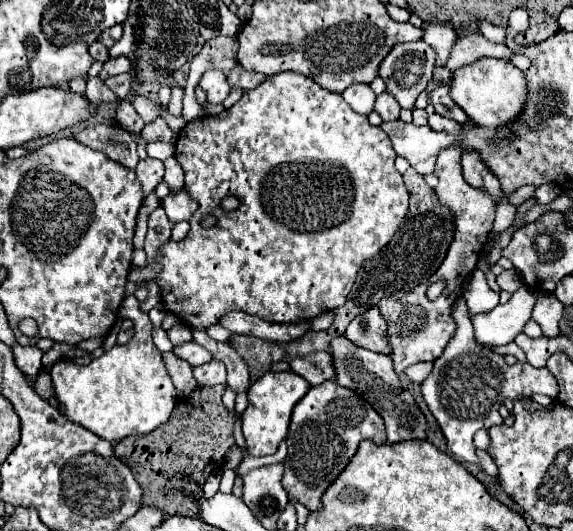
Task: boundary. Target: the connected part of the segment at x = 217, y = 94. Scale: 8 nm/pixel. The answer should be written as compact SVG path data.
M213 68L213 70L207 70L207 74L201 76L199 86L201 86L203 92L207 94L207 100L213 102L213 104L221 104L221 102L227 98L229 90L231 90L231 86L227 84L225 72L219 72L219 70L215 70L215 68Z

